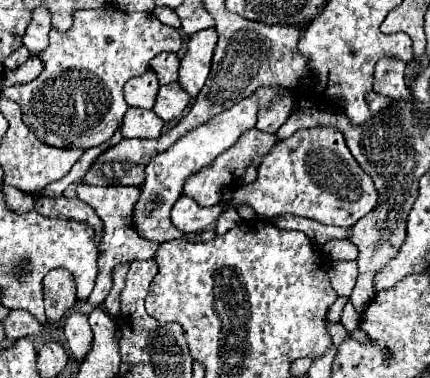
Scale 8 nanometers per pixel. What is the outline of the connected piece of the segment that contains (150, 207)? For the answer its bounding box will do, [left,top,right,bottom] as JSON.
[132,87,276,243]

